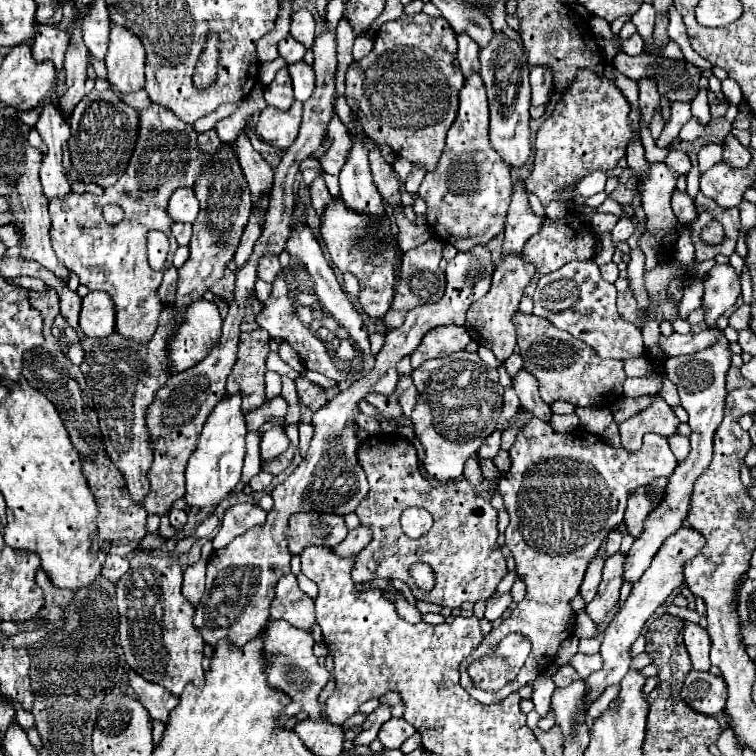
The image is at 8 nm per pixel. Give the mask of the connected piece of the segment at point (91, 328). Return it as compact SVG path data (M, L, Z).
M90 292L82 298L80 326L90 338L106 338L114 332L116 324L116 308L106 292Z

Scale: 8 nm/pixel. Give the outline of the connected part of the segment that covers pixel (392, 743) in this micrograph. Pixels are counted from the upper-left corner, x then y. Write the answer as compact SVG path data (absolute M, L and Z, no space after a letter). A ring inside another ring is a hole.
M390 718L388 722L382 724L378 732L378 740L384 744L384 748L400 748L404 740L408 740L416 730L412 728L410 722L404 718Z

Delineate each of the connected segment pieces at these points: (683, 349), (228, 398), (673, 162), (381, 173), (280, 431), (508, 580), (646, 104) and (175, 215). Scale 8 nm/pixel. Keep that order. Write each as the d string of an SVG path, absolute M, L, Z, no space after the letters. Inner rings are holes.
M706 328L700 334L686 334L686 336L674 332L670 338L660 336L660 348L664 350L666 358L678 356L678 354L692 354L692 352L698 352L716 344L720 336L724 336L724 332L716 328Z
M240 392L236 394L226 394L218 406L212 410L208 416L204 430L200 434L198 448L188 460L186 466L186 496L184 500L188 506L214 506L220 500L224 500L232 488L240 482L240 472L242 472L242 462L244 462L244 438L246 438L246 414L242 412L242 396Z
M680 150L670 151L665 164L673 171L680 171L681 174L686 175L692 168L691 161L687 154Z
M366 138L366 142L368 142L368 150L370 150L370 168L372 168L374 184L376 184L378 192L382 194L382 198L390 206L396 206L400 202L400 192L398 192L398 180L394 178L392 166L384 162L380 152L376 150L376 144L370 138Z
M274 424L270 430L262 434L262 444L260 444L260 456L262 460L276 458L284 450L288 450L290 438L286 436L286 428L282 424Z
M509 571L508 574L501 580L500 584L497 586L493 596L500 596L510 592L510 589L514 583L516 577L515 571Z
M640 80L638 88L640 88L640 110L642 110L646 126L650 126L650 122L658 110L658 104L660 104L660 96L658 96L658 90L654 88L652 80Z
M178 188L168 204L174 222L194 222L198 216L198 200L192 188Z

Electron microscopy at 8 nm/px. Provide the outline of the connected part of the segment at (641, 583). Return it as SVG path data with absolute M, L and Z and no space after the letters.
M682 526L674 536L670 536L662 546L660 550L656 552L656 556L652 558L652 564L650 568L642 574L642 578L634 584L632 588L632 594L628 596L628 600L620 606L620 610L616 612L616 616L612 618L612 622L608 624L608 628L602 632L602 646L600 646L600 656L604 660L604 666L602 670L590 674L584 682L588 686L586 690L586 696L584 696L584 704L580 708L578 714L586 716L588 712L588 706L590 702L594 702L598 696L602 696L602 692L612 686L612 684L620 684L620 680L626 676L626 672L630 670L630 662L632 662L632 656L630 656L630 650L632 650L632 644L636 642L636 638L640 636L646 620L656 612L658 606L662 606L666 602L666 598L678 588L682 586L684 582L684 566L690 558L694 558L704 546L704 540L698 532L694 532L690 526Z

